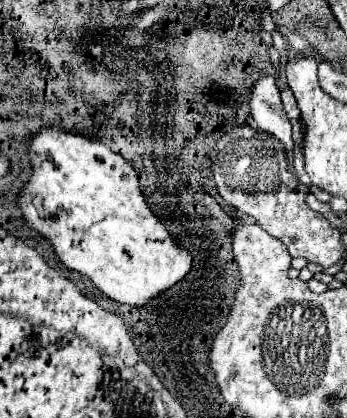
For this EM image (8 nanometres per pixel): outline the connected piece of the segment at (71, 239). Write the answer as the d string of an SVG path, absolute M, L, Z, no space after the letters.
M45 128L29 142L33 176L19 194L25 224L43 234L69 270L87 276L107 298L125 306L145 306L161 292L181 282L193 264L193 256L179 246L147 206L137 172L101 142L71 134L63 128Z

